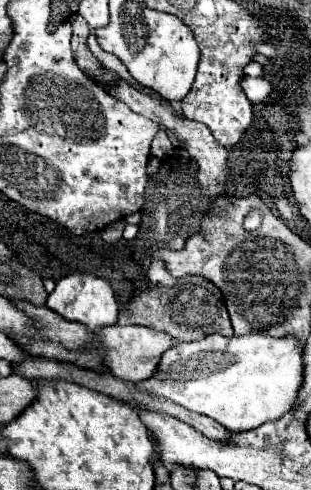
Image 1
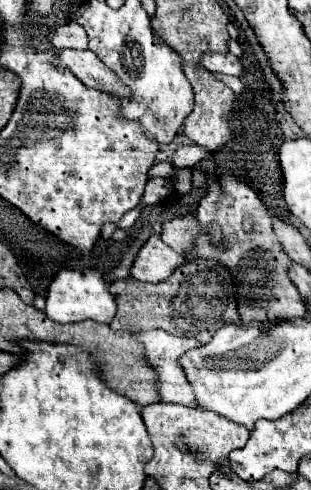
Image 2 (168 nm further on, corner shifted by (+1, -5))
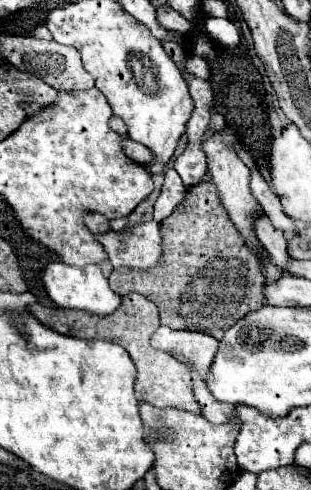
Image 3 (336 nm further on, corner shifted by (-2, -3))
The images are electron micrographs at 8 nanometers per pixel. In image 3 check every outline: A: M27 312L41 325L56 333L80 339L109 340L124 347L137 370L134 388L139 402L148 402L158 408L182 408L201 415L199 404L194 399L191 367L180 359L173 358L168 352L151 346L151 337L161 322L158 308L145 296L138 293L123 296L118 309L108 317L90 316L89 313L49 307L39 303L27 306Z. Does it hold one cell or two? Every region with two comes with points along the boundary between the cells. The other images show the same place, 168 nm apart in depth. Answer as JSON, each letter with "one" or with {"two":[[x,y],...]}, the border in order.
{"A":"one"}

